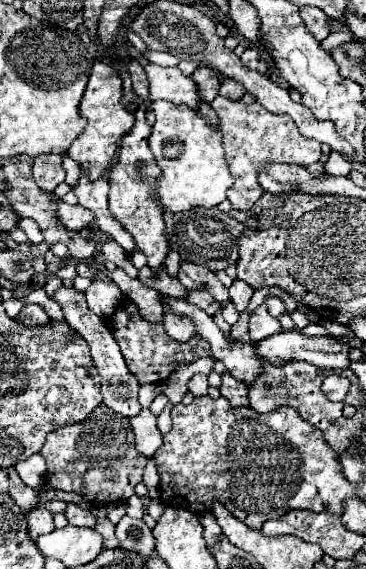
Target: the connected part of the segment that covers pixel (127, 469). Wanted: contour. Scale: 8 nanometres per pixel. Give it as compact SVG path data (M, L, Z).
M103 404L97 406L83 422L53 430L39 454L47 462L43 488L81 494L95 506L107 506L131 498L147 464L147 458L135 450L135 434L129 418Z

